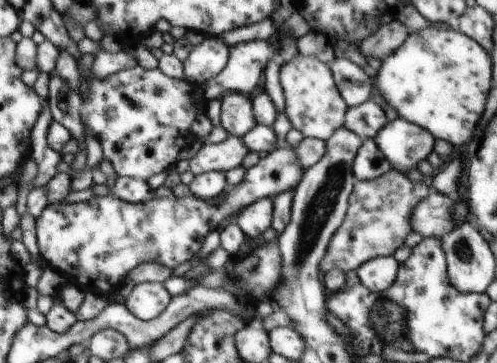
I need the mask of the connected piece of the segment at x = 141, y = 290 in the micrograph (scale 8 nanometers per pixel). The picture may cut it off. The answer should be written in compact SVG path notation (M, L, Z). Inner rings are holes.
M151 282L137 284L123 303L137 319L149 321L161 315L171 299L162 284Z

